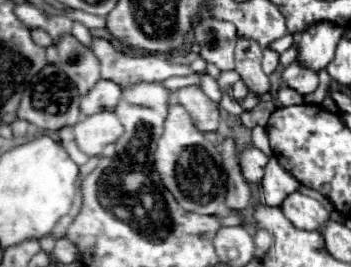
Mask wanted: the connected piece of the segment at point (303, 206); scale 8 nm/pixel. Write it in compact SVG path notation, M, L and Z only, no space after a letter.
M301 192L289 194L283 200L281 210L301 230L317 230L323 226L323 222L331 220L331 210L327 210L319 200Z

